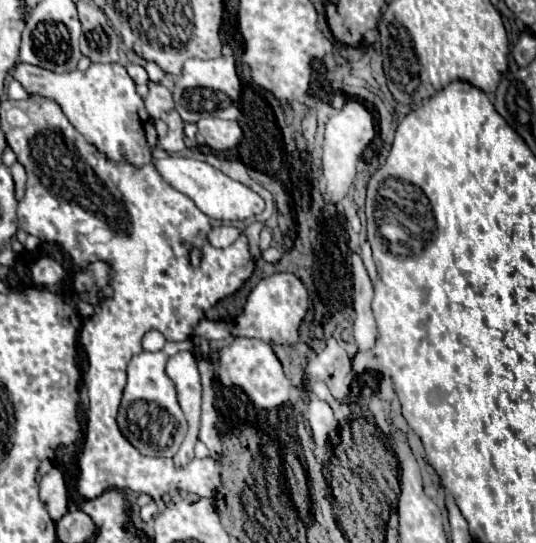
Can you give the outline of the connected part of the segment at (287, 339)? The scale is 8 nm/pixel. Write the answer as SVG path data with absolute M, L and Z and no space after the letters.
M275 273L257 283L257 287L247 297L247 305L243 315L237 319L233 327L233 335L255 337L261 341L277 341L277 343L295 343L297 327L307 313L307 291L303 283L291 273Z

